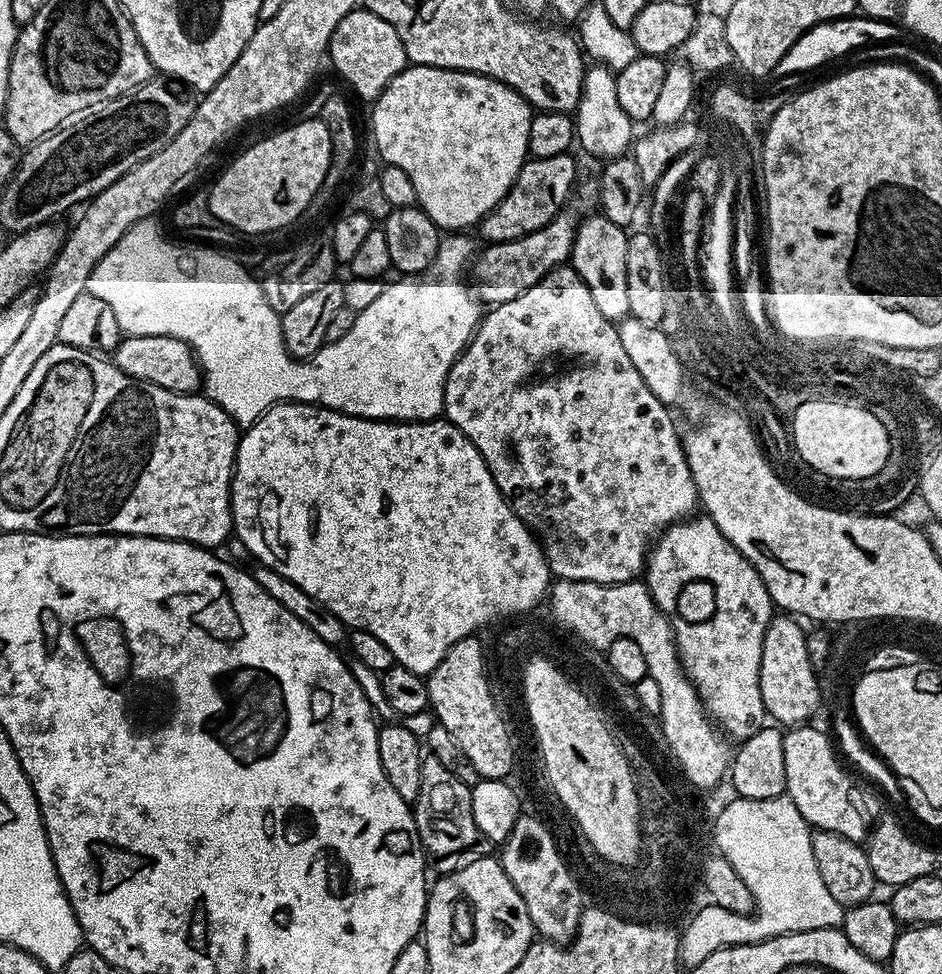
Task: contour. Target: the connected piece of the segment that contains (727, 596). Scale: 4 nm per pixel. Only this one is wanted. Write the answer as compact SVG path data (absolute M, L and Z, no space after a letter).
M696 514L679 524L672 524L660 533L653 543L646 565L646 583L656 605L664 611L665 616L672 622L672 634L676 638L676 648L680 651L680 664L684 672L691 678L696 688L696 693L704 701L704 710L718 725L721 733L733 741L739 742L758 734L758 730L766 727L766 713L762 702L762 690L760 689L760 667L762 666L762 642L768 629L768 624L774 619L774 605L762 578L756 572L755 566L744 557L739 550L732 545L718 530L718 526L706 514Z

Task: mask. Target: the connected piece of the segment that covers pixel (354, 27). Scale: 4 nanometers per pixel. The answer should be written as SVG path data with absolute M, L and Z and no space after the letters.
M353 8L334 30L328 43L327 59L332 59L336 72L367 102L374 102L386 90L386 86L410 61L402 46L402 38L386 18L378 18L368 8Z

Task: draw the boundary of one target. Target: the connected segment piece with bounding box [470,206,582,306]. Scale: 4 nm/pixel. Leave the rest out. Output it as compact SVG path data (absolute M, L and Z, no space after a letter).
M568 206L561 210L545 228L539 228L510 242L488 244L485 252L481 256L479 253L470 264L473 280L471 283L478 289L479 299L488 306L505 304L526 294L530 286L546 278L546 274L550 274L555 268L567 265L572 255L576 227L580 225L581 219L581 213L576 213L572 206Z

